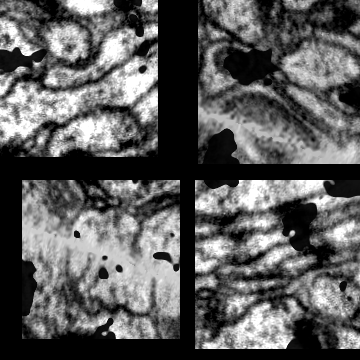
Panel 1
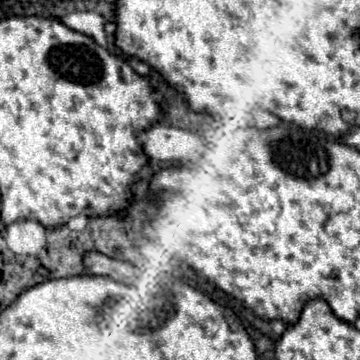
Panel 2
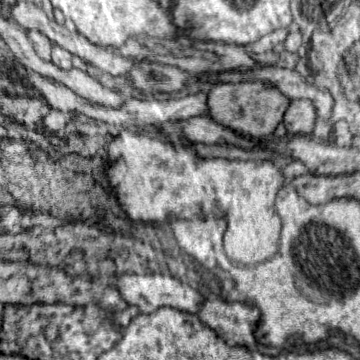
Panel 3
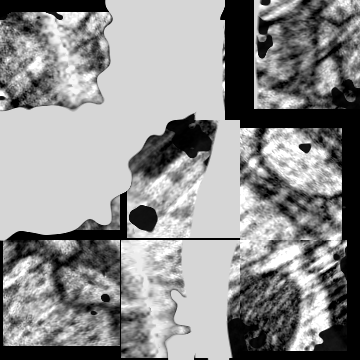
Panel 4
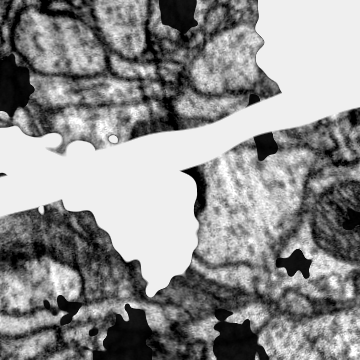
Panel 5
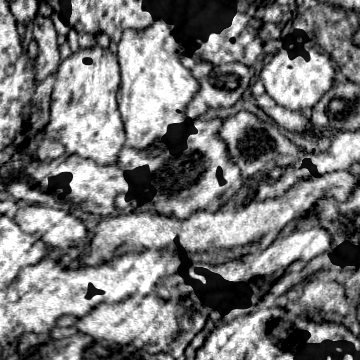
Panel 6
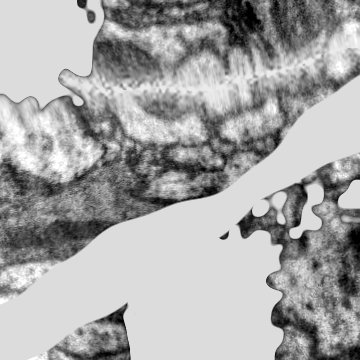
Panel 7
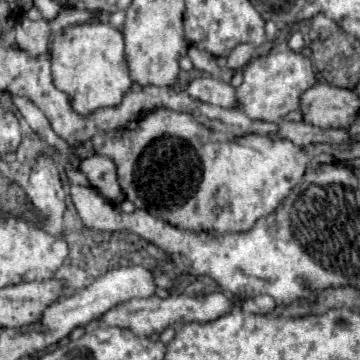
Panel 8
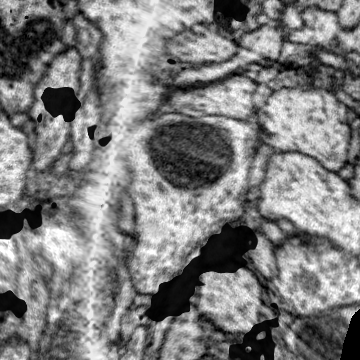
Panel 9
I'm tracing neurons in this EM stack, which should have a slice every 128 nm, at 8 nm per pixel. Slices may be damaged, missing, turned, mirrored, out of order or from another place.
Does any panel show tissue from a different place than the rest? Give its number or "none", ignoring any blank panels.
2

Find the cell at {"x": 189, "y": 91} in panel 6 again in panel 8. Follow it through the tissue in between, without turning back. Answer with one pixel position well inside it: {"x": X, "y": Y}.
{"x": 154, "y": 29}

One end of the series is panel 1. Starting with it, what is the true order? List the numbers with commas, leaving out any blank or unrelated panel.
1, 6, 9, 8, 5, 4, 3, 7

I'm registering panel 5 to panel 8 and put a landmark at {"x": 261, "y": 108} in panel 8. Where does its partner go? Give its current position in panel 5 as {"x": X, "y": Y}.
{"x": 237, "y": 81}

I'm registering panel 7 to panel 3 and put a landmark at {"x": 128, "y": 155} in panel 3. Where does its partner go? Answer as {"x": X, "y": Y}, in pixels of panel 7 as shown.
{"x": 137, "y": 160}

